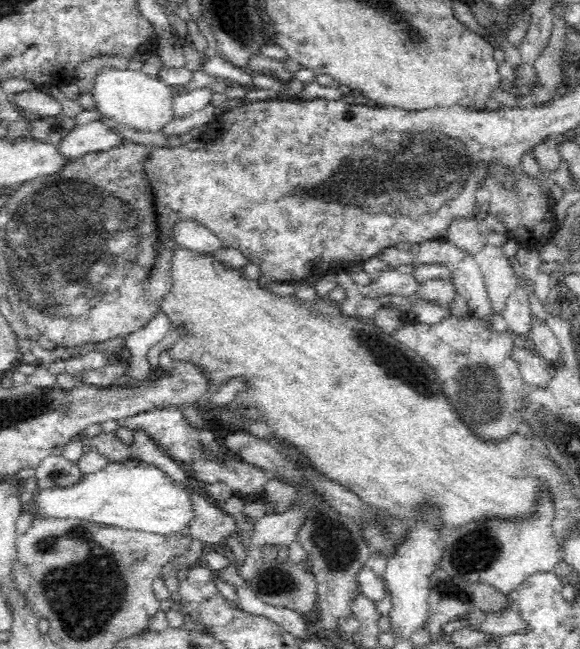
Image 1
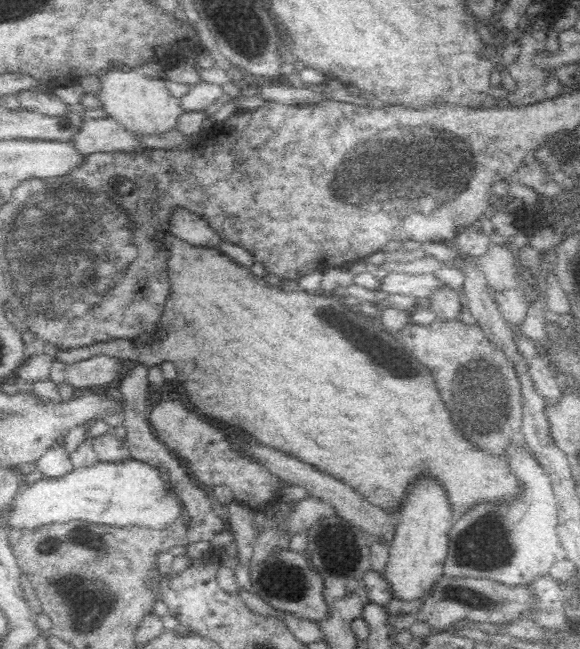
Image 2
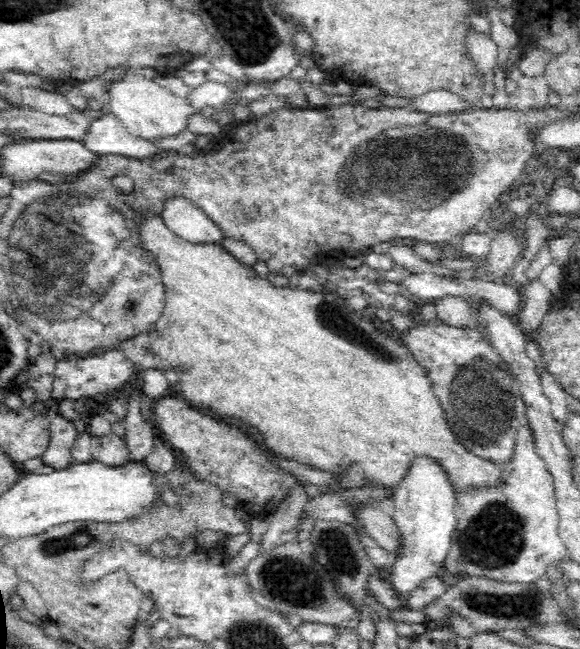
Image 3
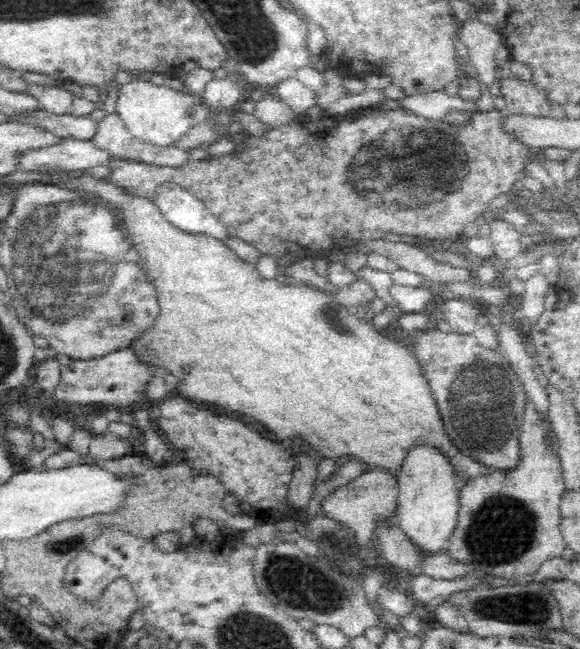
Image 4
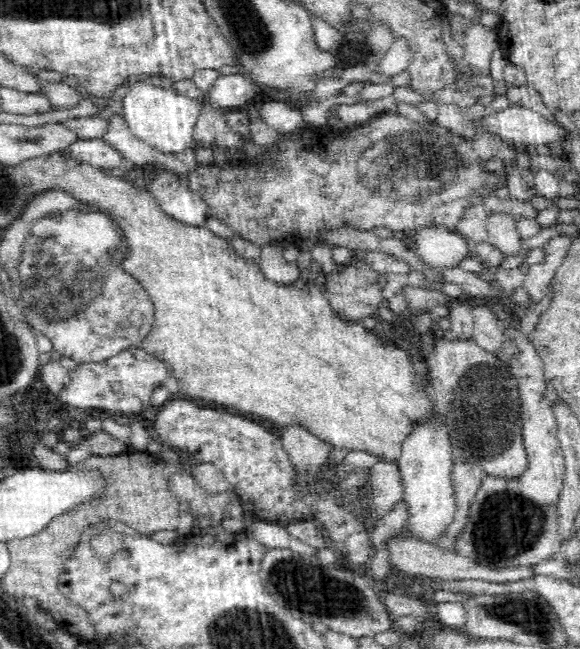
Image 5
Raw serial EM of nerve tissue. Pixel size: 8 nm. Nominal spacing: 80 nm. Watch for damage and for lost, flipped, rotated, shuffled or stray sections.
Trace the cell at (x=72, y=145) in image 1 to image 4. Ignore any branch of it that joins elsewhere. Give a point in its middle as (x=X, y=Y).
(x=112, y=135)

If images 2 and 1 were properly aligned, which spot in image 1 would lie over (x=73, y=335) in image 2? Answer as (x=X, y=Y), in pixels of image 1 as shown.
(x=73, y=335)

